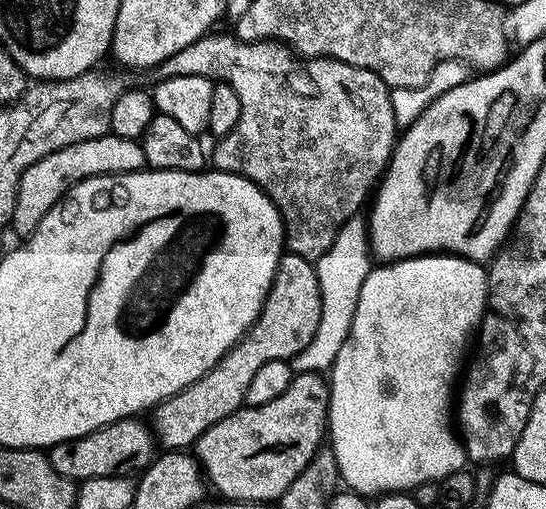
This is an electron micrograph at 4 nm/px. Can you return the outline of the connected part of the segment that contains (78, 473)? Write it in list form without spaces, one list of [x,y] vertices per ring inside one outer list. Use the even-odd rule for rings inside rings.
[[[124,417],[81,437],[63,441],[47,450],[48,462],[58,475],[77,483],[98,479],[98,475],[136,475],[152,464],[158,453],[158,442],[149,426],[136,417]]]

